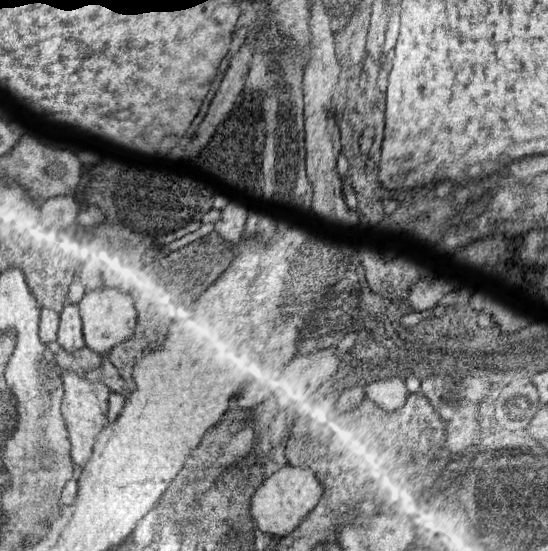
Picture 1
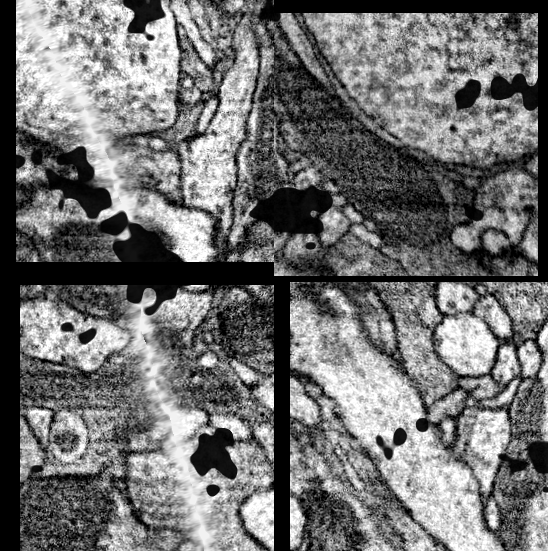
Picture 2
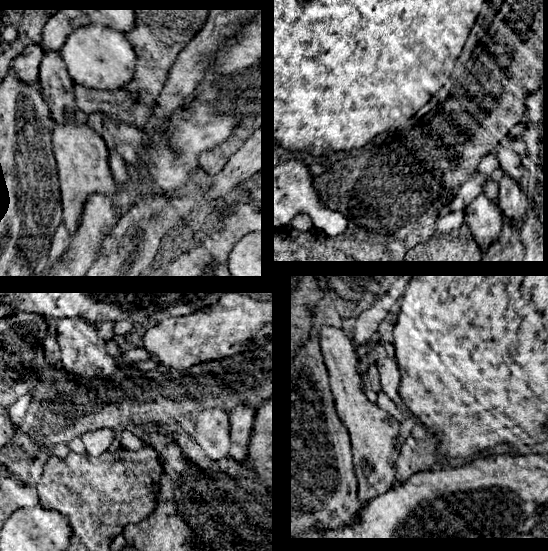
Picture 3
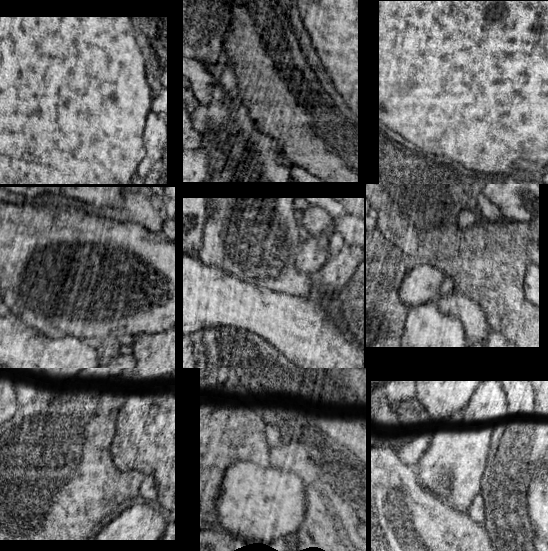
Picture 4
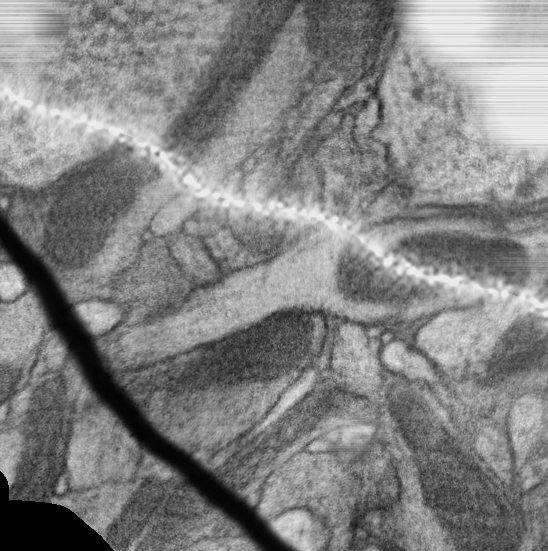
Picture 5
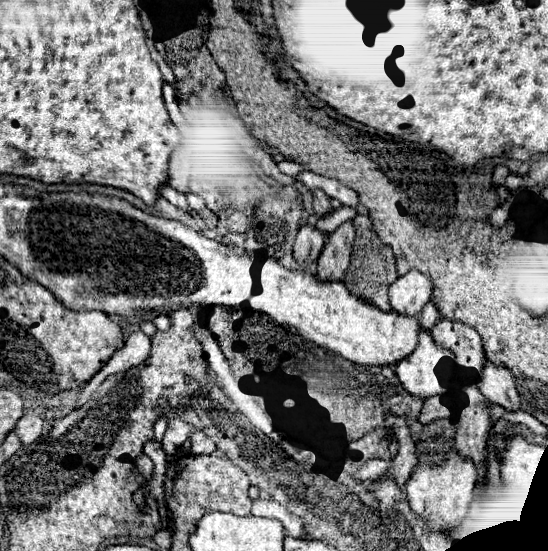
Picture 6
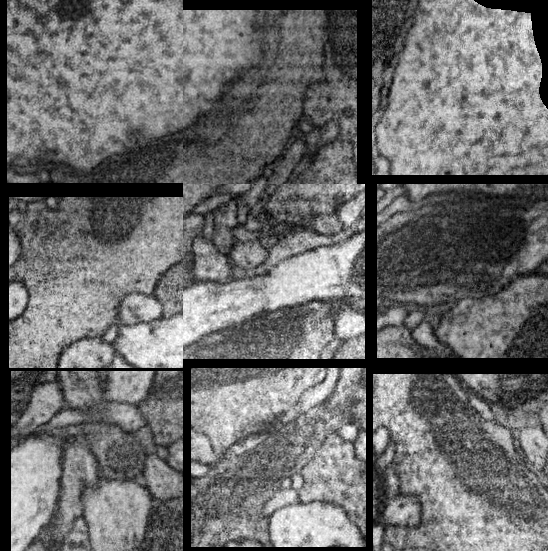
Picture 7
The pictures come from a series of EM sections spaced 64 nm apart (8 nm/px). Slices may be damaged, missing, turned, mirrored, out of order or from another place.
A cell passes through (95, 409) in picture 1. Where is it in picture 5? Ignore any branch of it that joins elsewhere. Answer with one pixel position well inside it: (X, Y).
(97, 450)

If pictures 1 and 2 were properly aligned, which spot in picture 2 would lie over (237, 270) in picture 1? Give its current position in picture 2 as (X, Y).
(318, 267)

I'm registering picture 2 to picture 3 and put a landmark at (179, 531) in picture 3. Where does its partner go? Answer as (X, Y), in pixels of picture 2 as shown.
(107, 531)

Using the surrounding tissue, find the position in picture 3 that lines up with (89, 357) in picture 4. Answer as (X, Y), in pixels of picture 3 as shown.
(149, 340)

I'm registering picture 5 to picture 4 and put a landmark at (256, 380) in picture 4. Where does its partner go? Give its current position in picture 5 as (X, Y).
(291, 372)

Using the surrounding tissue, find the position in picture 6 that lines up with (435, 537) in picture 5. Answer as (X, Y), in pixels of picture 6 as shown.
(81, 510)

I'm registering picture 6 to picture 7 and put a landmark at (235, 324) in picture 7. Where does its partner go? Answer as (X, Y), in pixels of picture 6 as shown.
(309, 337)

